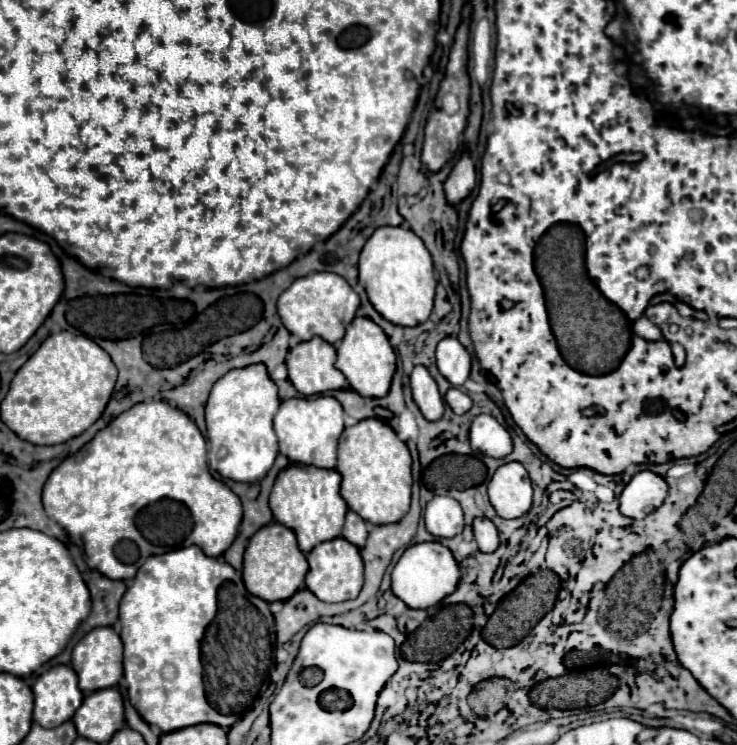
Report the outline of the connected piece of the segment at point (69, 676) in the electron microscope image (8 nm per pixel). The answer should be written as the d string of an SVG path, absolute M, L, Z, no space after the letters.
M54 665L42 673L32 685L34 721L46 729L68 721L82 705L76 671L70 665Z

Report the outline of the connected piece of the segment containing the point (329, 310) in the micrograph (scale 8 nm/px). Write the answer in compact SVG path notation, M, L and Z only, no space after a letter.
M310 273L306 277L296 279L278 299L278 315L284 327L298 335L302 341L312 339L314 335L326 339L328 343L336 343L344 337L346 325L354 319L356 309L360 305L358 295L352 287L336 273Z

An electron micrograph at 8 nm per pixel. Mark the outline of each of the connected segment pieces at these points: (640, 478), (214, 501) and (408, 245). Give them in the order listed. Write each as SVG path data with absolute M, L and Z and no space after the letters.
M652 471L636 473L620 495L620 513L632 519L644 519L654 513L668 495L664 477Z
M142 401L136 403L134 407L130 407L128 411L120 413L116 419L112 419L104 429L100 429L94 439L90 443L86 443L82 449L78 449L74 455L66 457L48 477L44 491L42 491L42 503L46 509L46 515L56 521L60 527L64 527L66 531L72 531L76 535L80 535L82 543L84 543L84 553L86 553L86 563L90 569L98 569L102 575L110 577L110 579L132 579L136 575L136 571L140 569L140 565L150 557L150 555L162 555L174 549L182 549L182 547L190 547L196 545L200 547L208 557L220 557L234 541L236 533L238 533L238 525L242 519L242 503L238 499L236 493L232 493L222 481L216 481L210 473L208 473L208 465L206 465L206 441L200 433L200 429L196 427L196 423L180 409L170 407L166 401Z
M380 227L360 253L360 281L374 309L394 325L416 327L430 317L434 303L434 267L424 241L404 227Z

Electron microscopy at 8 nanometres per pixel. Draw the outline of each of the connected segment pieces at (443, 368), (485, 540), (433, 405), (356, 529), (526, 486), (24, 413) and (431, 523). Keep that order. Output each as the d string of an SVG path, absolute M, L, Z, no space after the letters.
M446 337L438 343L436 365L454 387L460 387L470 373L470 355L456 337Z
M476 517L474 519L474 539L484 553L492 553L498 549L500 539L498 539L498 529L488 517Z
M416 365L410 373L412 399L428 421L436 421L444 413L444 399L440 397L438 385L424 365Z
M348 511L346 513L346 523L344 523L344 529L342 529L342 537L348 539L352 545L362 547L366 543L366 537L368 537L366 521L358 513Z
M504 463L488 483L488 497L504 519L522 517L532 505L532 485L522 463Z
M82 333L50 335L18 369L2 401L2 421L24 441L34 445L64 443L86 431L104 411L116 383L110 355Z
M436 495L424 511L424 523L426 529L434 537L454 537L462 533L464 529L464 515L462 507L456 499L452 497L442 497Z

